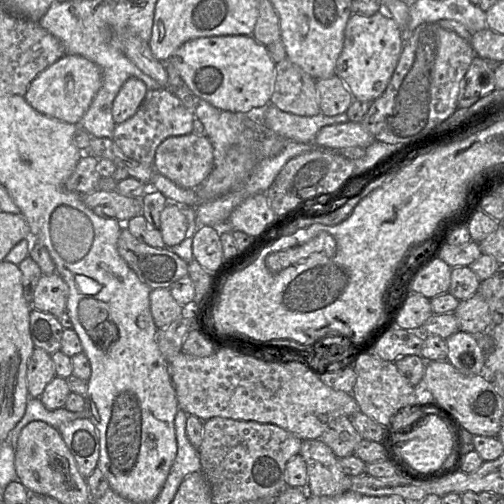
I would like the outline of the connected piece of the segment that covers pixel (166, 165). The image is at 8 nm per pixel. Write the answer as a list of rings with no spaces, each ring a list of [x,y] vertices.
[[[206,135],[171,136],[156,149],[153,168],[182,188],[200,185],[214,168],[213,147]]]

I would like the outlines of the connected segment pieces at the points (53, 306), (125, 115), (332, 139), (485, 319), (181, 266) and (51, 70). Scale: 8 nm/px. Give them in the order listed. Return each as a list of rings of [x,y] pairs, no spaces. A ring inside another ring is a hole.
[[[58,273],[42,275],[36,285],[31,307],[57,318],[66,311],[68,294],[68,285]]]
[[[130,77],[124,82],[112,104],[112,116],[116,124],[124,122],[137,112],[147,90],[145,83],[136,77]]]
[[[352,121],[324,126],[314,139],[317,147],[327,149],[367,148],[374,141],[373,135],[360,122]]]
[[[478,293],[462,300],[453,312],[460,331],[470,334],[488,332],[492,326],[490,310],[485,299]]]
[[[124,225],[117,241],[117,250],[121,258],[135,272],[138,278],[151,290],[169,288],[180,278],[188,276],[189,263],[171,252],[167,247],[154,248],[139,241]]]
[[[64,55],[36,76],[24,98],[36,111],[46,116],[77,124],[101,85],[102,72],[99,66],[80,55]]]

